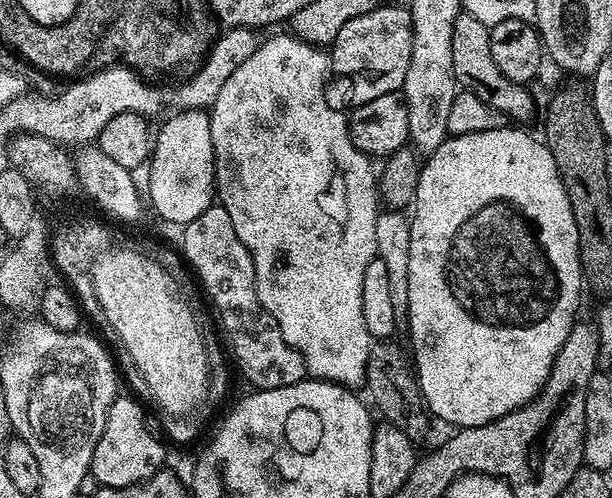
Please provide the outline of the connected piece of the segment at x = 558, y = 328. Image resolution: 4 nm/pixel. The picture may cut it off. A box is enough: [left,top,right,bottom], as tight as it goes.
[406,127,582,429]

